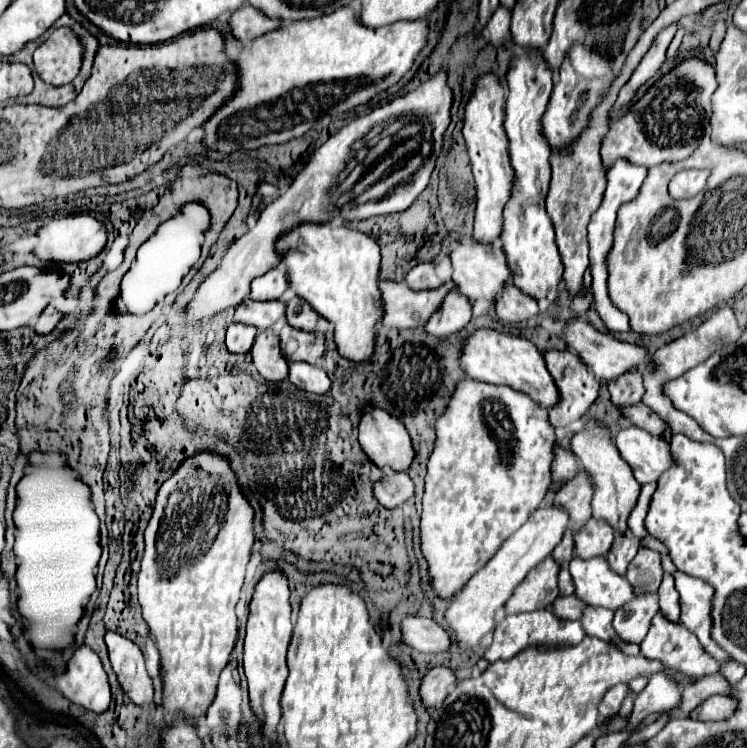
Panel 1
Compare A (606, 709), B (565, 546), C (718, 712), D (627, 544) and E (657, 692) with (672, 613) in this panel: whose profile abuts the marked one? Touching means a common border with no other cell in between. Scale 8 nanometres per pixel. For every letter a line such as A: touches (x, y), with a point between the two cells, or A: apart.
A: apart
B: apart
C: apart
D: apart
E: apart

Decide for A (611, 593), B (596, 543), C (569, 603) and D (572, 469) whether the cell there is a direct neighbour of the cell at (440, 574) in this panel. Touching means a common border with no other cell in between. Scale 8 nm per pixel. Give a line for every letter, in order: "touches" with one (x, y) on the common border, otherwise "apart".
A: apart
B: apart
C: apart
D: touches (551, 463)

